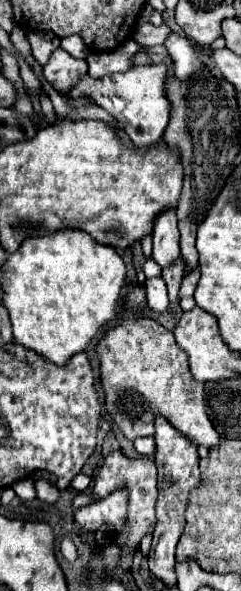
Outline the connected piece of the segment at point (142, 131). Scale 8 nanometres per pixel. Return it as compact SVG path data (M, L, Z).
M151 64L151 66L135 66L123 74L109 74L103 78L91 78L83 74L79 82L67 92L69 98L89 98L97 106L105 108L115 122L127 132L131 142L137 148L147 148L163 138L163 132L171 118L171 104L165 92L167 82L167 66Z

